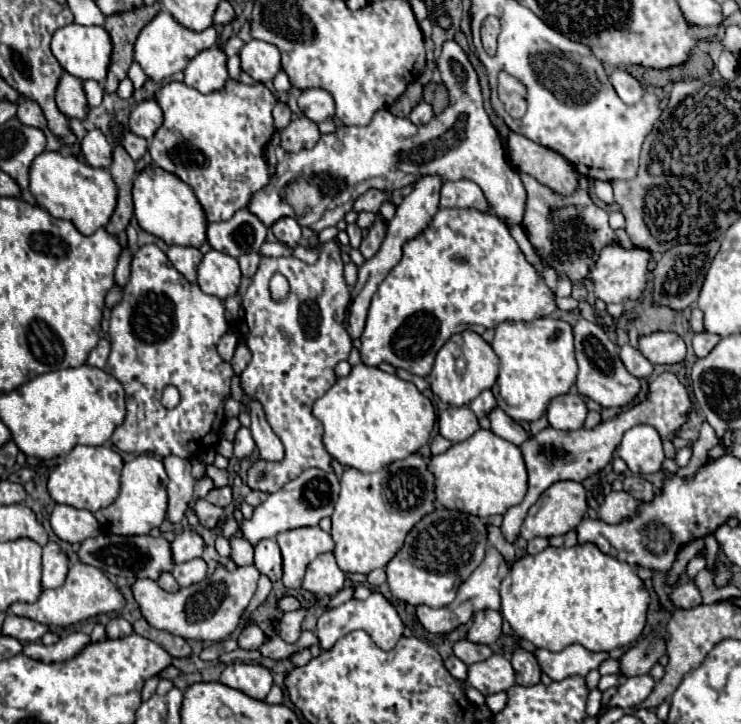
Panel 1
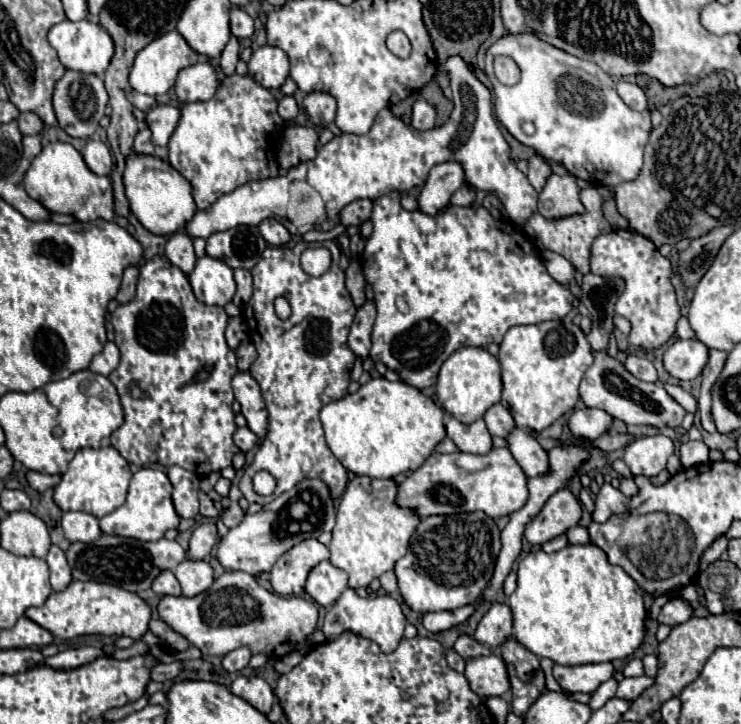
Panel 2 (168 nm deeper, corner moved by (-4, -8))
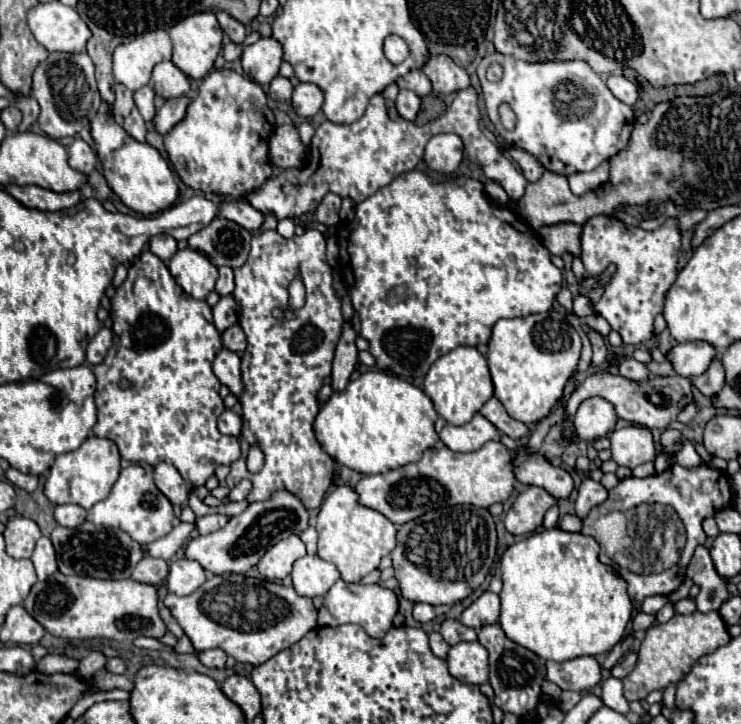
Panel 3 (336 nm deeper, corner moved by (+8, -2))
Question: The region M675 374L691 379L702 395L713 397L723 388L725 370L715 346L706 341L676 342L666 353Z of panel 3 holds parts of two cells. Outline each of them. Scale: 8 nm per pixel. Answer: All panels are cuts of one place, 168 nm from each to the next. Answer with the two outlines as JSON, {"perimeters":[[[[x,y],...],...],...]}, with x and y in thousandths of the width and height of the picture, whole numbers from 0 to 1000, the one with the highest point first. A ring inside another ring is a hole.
{"perimeters":[[[[953,471],[912,472],[899,488],[897,497],[904,499],[911,517],[934,525],[949,518],[968,490],[965,478]]],[[[972,490],[965,492],[949,518],[937,521],[933,525],[935,533],[953,548],[962,548],[966,543],[970,543],[976,536],[977,526],[978,511]]]]}

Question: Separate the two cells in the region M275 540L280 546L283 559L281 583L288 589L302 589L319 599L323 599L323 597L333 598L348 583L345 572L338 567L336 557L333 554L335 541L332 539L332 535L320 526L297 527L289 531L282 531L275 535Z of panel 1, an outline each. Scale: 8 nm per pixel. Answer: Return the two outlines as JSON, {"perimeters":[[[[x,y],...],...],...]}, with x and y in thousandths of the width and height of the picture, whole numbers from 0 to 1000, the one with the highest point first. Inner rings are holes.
{"perimeters":[[[[432,727],[401,728],[371,739],[382,772],[379,805],[389,814],[404,814],[417,778],[433,764],[447,764],[452,747]]],[[[449,762],[433,764],[413,783],[404,814],[430,827],[449,826],[468,805],[466,790],[456,783]]]]}

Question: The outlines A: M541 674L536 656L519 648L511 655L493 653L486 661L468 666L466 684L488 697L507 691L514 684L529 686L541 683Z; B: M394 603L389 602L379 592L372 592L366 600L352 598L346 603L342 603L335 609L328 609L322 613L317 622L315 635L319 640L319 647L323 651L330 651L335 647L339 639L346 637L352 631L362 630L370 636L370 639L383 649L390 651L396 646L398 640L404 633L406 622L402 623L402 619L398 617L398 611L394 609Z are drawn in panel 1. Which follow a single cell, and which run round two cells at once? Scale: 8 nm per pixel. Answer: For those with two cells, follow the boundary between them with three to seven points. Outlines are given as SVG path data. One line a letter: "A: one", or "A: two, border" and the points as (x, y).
A: two, border (510, 655), (510, 663), (515, 672), (514, 680), (516, 683)
B: one

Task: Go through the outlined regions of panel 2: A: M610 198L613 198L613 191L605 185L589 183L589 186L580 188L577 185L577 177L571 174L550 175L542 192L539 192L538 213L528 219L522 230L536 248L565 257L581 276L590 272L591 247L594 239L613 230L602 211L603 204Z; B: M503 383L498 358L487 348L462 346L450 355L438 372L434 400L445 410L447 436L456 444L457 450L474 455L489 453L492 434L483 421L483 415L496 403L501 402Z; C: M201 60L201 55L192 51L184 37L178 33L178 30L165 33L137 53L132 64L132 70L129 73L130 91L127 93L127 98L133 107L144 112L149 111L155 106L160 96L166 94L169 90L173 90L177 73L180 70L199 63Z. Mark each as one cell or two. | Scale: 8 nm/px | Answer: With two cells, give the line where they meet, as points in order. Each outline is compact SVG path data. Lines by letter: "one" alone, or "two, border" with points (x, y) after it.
A: two, border (581, 188), (579, 195), (584, 207), (582, 213), (562, 218), (545, 218), (538, 213)
B: two, border (448, 416), (451, 415), (465, 424), (482, 418)
C: two, border (130, 90), (135, 89), (139, 92), (158, 97)

